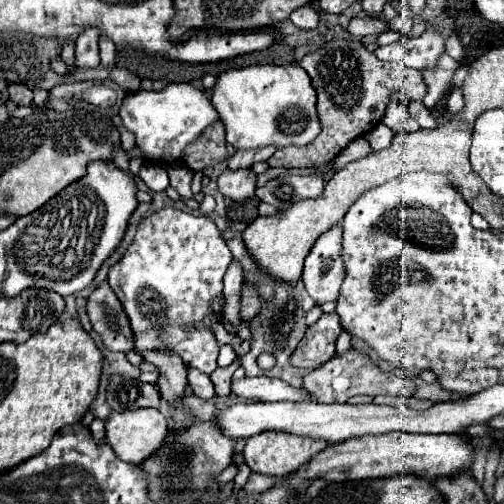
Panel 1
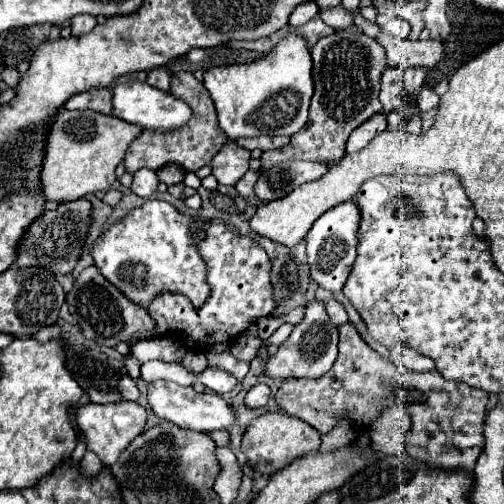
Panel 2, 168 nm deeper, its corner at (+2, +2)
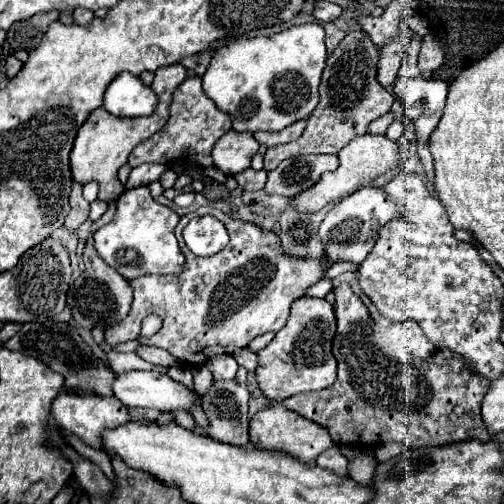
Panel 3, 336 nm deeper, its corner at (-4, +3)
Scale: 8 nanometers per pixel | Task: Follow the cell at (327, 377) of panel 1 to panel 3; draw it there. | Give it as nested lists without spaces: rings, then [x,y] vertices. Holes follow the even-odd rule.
[[[341,284],[339,288],[333,290],[335,292],[335,316],[337,316],[337,334],[335,334],[335,358],[337,358],[337,364],[339,364],[339,372],[337,372],[337,380],[335,384],[331,384],[329,388],[323,388],[319,392],[303,392],[303,394],[295,394],[291,398],[285,398],[283,404],[287,410],[293,410],[297,414],[301,414],[303,418],[311,420],[311,422],[317,422],[321,424],[323,428],[327,428],[327,432],[331,434],[333,442],[335,444],[351,444],[351,446],[357,446],[357,448],[377,448],[379,444],[383,442],[401,442],[405,446],[447,446],[447,444],[457,444],[457,442],[465,442],[465,440],[471,440],[471,438],[487,438],[487,428],[483,428],[483,420],[481,420],[481,402],[489,390],[489,382],[483,380],[481,376],[471,376],[471,372],[467,372],[467,368],[463,368],[463,362],[459,360],[459,356],[451,356],[451,352],[435,352],[433,356],[429,356],[427,360],[421,360],[421,358],[415,358],[411,356],[407,362],[397,362],[397,360],[391,360],[387,358],[375,344],[375,322],[369,318],[369,312],[367,308],[363,306],[363,302],[359,300],[359,296],[355,296],[351,292],[351,288],[347,284]]]

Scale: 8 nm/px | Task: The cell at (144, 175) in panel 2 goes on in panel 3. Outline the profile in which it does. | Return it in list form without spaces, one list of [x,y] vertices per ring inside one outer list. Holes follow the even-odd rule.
[[[137,186],[119,196],[113,222],[95,232],[95,250],[127,280],[147,274],[179,274],[185,268],[185,256],[175,238],[177,224],[179,214],[175,210],[155,202],[151,198],[149,186]]]

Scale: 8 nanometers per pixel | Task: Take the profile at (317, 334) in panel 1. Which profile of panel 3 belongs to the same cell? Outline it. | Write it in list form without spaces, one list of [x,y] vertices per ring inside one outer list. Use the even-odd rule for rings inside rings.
[[[319,298],[295,300],[287,324],[257,354],[259,366],[255,374],[263,394],[269,400],[285,400],[299,392],[311,392],[331,386],[337,378],[337,362],[331,352],[335,330],[337,330],[335,312],[327,300]]]

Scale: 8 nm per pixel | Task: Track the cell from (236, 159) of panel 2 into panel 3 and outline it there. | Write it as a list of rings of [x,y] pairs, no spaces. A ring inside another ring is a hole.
[[[227,132],[223,140],[217,140],[215,148],[211,150],[213,164],[225,176],[237,176],[251,166],[253,154],[257,154],[259,144],[255,142],[251,132]]]

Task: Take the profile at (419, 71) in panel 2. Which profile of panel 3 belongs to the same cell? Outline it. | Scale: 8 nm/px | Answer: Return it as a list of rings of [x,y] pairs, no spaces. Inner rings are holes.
[[[427,34],[423,38],[423,46],[419,52],[417,66],[421,72],[435,72],[441,64],[443,64],[443,46],[435,36]]]

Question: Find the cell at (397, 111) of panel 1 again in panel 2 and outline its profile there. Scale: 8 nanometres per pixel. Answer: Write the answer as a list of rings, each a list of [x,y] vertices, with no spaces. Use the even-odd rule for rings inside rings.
[[[387,67],[381,77],[381,103],[385,113],[391,113],[399,107],[403,107],[403,69],[399,67]]]

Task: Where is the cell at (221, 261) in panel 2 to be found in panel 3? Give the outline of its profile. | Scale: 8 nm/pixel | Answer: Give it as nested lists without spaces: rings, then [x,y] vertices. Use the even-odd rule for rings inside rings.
[[[203,206],[197,208],[185,216],[181,216],[181,222],[177,224],[177,240],[179,246],[187,258],[187,268],[183,270],[183,274],[179,276],[141,276],[139,280],[131,280],[133,286],[133,306],[131,312],[127,316],[127,320],[123,320],[121,324],[115,324],[111,328],[105,330],[105,342],[109,346],[117,346],[123,344],[127,340],[137,340],[145,346],[155,346],[161,350],[167,350],[169,354],[173,354],[177,360],[181,360],[181,364],[193,366],[193,364],[205,364],[207,358],[215,356],[215,354],[231,354],[239,348],[245,348],[255,336],[265,334],[265,332],[279,332],[289,318],[289,310],[291,304],[305,294],[305,290],[309,286],[313,286],[321,276],[323,270],[327,270],[331,266],[331,262],[327,258],[321,260],[295,260],[283,254],[281,246],[279,246],[279,238],[273,232],[261,230],[259,226],[251,224],[251,222],[241,222],[241,220],[233,220],[227,214],[223,214],[221,210]],[[199,216],[215,216],[217,220],[221,220],[229,232],[229,246],[225,246],[221,252],[213,254],[213,256],[195,256],[185,240],[183,240],[183,228]],[[149,314],[157,314],[163,320],[163,326],[157,334],[153,334],[151,338],[141,338],[139,330],[141,330],[141,320]]]

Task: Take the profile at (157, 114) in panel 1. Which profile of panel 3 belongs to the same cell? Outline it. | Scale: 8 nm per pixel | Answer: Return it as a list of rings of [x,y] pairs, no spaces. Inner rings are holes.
[[[121,72],[113,80],[113,84],[109,84],[103,108],[113,116],[151,116],[157,108],[157,94],[151,86],[145,86],[137,76]]]

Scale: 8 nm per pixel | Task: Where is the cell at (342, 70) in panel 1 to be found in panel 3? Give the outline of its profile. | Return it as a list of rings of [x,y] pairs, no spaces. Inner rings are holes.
[[[351,30],[337,44],[337,48],[327,56],[327,66],[323,70],[323,80],[319,86],[319,104],[315,112],[307,118],[303,134],[289,144],[273,146],[265,152],[263,170],[273,170],[287,158],[301,154],[337,154],[353,138],[363,136],[367,126],[379,116],[387,114],[393,104],[393,96],[377,80],[379,48],[363,30]]]

